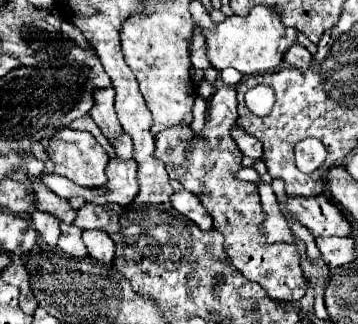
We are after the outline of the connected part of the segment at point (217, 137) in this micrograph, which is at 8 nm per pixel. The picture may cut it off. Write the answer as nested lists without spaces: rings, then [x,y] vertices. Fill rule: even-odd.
[[[220,85],[210,97],[208,121],[204,131],[194,137],[192,133],[182,133],[182,127],[172,127],[156,135],[156,159],[166,165],[170,179],[184,185],[186,191],[194,193],[200,203],[210,213],[214,231],[224,235],[224,251],[228,261],[244,275],[248,281],[256,281],[272,299],[296,301],[306,293],[306,279],[300,269],[300,255],[296,247],[286,243],[266,245],[262,231],[262,207],[258,189],[248,181],[238,181],[234,171],[242,167],[242,151],[230,137],[230,127],[236,125],[236,91],[232,85]]]

